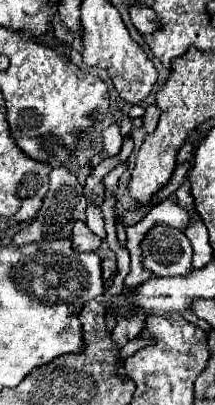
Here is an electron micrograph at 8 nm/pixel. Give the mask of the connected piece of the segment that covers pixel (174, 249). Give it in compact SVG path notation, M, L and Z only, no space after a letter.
M157 225L141 241L141 263L157 277L189 275L191 271L191 243L183 231Z

